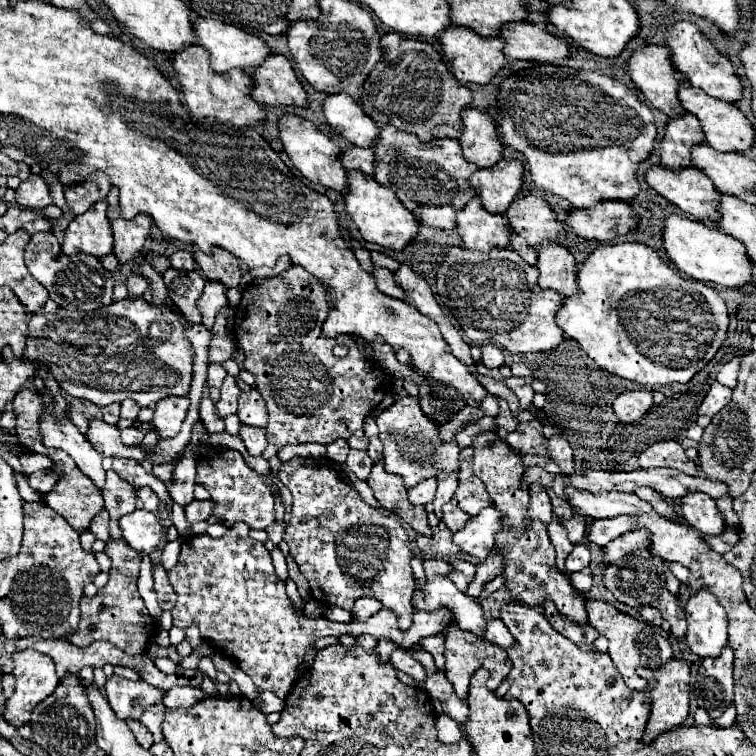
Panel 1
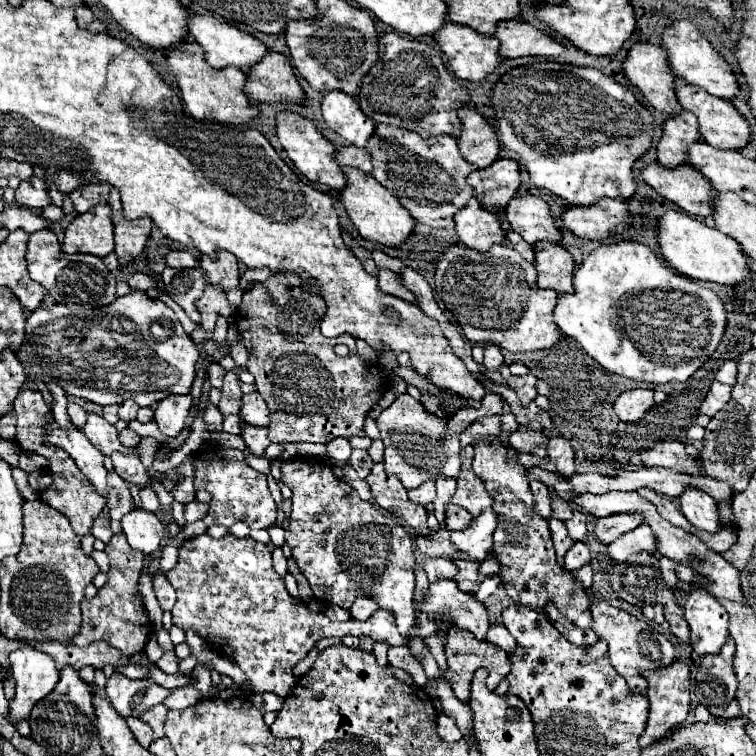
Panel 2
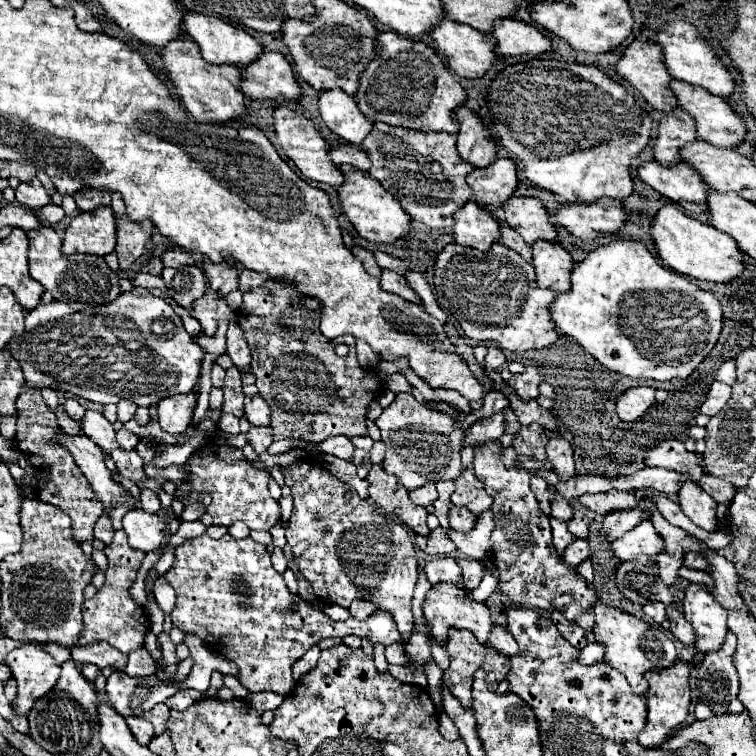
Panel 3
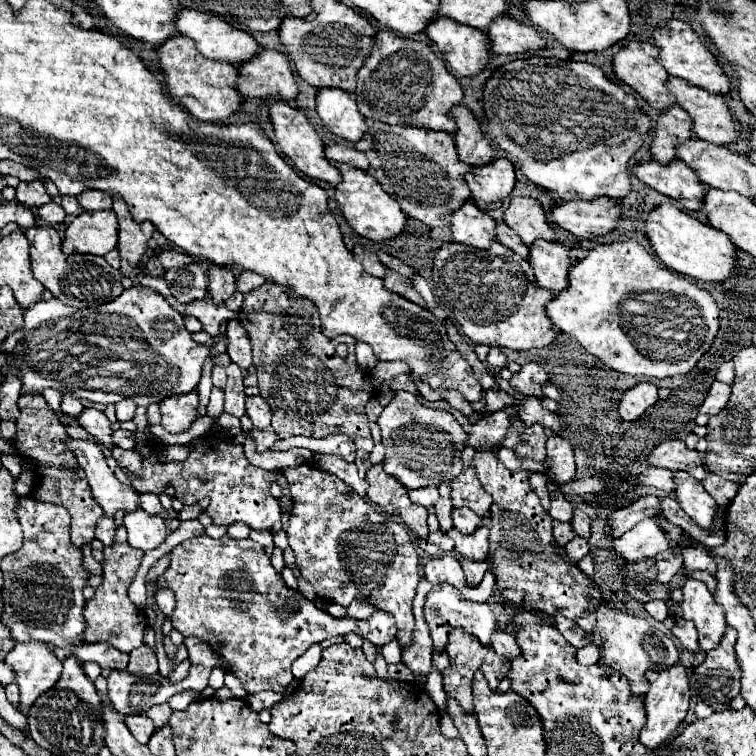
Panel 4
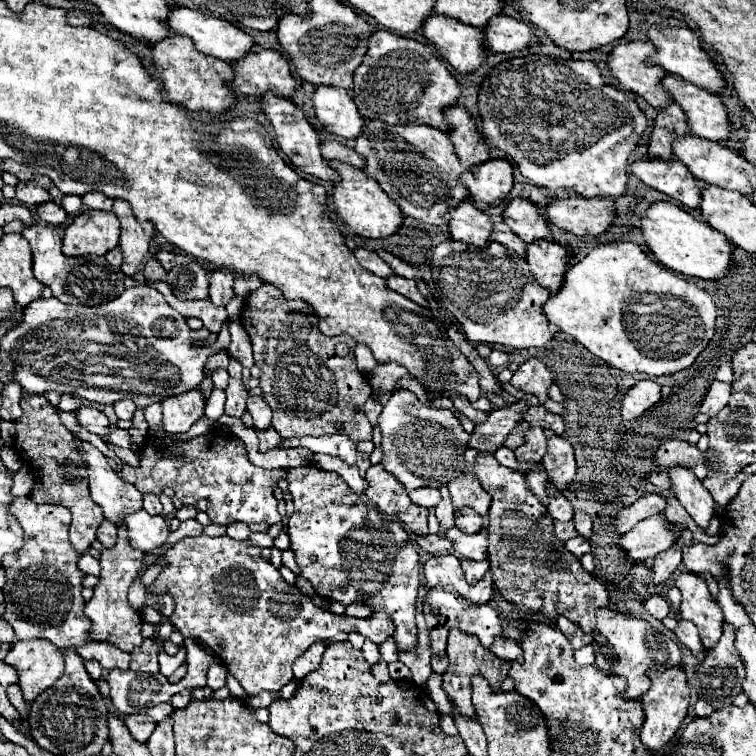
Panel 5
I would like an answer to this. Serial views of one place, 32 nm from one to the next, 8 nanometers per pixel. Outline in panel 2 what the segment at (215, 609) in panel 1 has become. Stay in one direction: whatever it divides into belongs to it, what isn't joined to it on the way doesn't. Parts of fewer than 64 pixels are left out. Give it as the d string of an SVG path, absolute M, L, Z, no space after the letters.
M208 534L188 538L180 546L180 556L178 564L166 574L170 584L176 590L178 600L171 610L172 619L176 617L176 626L182 630L194 628L204 642L212 644L212 650L218 650L218 654L234 660L244 674L250 678L254 692L274 692L282 698L294 688L296 678L292 674L292 668L314 648L314 644L324 638L324 636L370 636L376 642L388 642L392 646L408 646L412 638L426 638L430 634L436 634L436 622L420 612L416 614L416 624L410 628L410 634L402 636L396 628L396 620L392 612L388 610L378 610L374 616L370 616L366 622L358 620L348 620L348 622L332 622L328 616L308 612L306 604L298 602L286 592L284 580L274 572L272 568L272 556L268 548L260 542L254 542L252 538L236 538L234 534L226 534L220 540L210 538Z

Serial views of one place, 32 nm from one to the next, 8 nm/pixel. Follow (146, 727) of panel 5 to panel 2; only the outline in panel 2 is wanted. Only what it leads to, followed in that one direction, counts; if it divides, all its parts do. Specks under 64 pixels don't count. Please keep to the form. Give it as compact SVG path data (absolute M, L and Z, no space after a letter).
M128 718L126 722L128 722L132 734L136 736L136 740L140 742L140 746L148 748L152 744L152 730L148 728L148 724L142 722L142 720L138 720L138 718Z

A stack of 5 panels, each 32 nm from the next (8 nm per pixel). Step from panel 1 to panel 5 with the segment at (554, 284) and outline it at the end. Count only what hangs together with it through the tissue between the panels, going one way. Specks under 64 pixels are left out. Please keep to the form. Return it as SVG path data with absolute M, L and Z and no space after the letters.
M536 240L528 244L526 260L540 286L548 288L552 294L562 288L568 268L568 252L564 246L560 246L558 242Z

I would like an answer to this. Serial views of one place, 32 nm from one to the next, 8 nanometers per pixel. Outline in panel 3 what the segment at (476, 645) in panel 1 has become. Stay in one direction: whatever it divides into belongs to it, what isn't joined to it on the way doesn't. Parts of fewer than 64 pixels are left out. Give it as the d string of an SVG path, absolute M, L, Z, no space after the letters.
M450 628L448 632L448 642L446 642L446 652L450 658L450 668L444 670L444 684L452 690L452 694L464 704L468 706L470 700L470 686L472 686L472 674L482 666L488 672L488 682L500 682L506 678L508 670L510 670L510 658L500 654L498 650L494 650L492 646L480 644L476 640L476 636L472 636L472 632L468 630L458 630L458 628Z

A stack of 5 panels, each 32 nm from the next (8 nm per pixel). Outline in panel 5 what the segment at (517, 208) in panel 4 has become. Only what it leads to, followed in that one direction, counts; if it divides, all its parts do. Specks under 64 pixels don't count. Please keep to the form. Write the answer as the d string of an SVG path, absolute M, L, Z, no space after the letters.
M512 198L504 210L504 222L516 232L526 244L534 240L552 240L552 232L540 208L528 198Z

